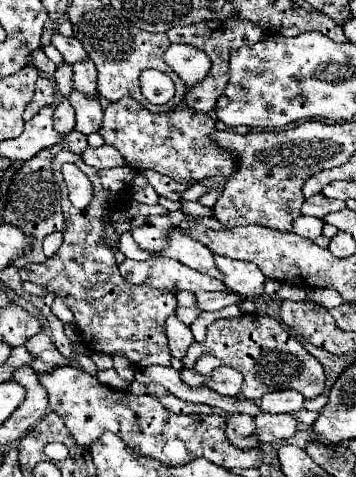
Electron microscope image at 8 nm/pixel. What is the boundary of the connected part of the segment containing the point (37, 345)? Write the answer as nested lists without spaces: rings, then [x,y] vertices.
[[[43,332],[35,334],[33,338],[29,338],[27,344],[25,344],[25,348],[27,348],[27,350],[33,354],[33,358],[35,358],[35,360],[29,364],[29,366],[35,370],[35,374],[47,374],[47,372],[55,370],[57,366],[65,366],[65,364],[71,362],[69,358],[65,358],[65,356],[59,354],[59,350],[55,348],[53,340],[51,340],[47,334],[43,334]]]

